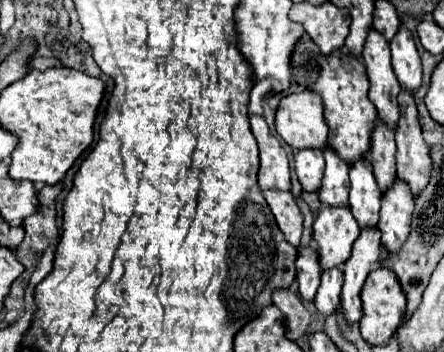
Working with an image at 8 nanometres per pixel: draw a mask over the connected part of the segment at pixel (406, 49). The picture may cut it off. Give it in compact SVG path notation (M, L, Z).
M400 26L400 32L390 42L390 48L392 48L392 66L400 82L400 88L414 94L422 84L422 64L414 38L406 30L406 26Z

